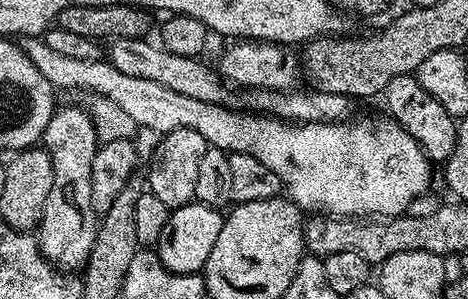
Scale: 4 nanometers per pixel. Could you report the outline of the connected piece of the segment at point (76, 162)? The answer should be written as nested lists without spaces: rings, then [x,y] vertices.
[[[60,106],[51,116],[41,143],[53,161],[53,189],[49,189],[45,213],[37,228],[39,253],[56,269],[67,273],[78,272],[86,268],[97,226],[91,182],[93,157],[100,139],[95,132],[90,110]]]

